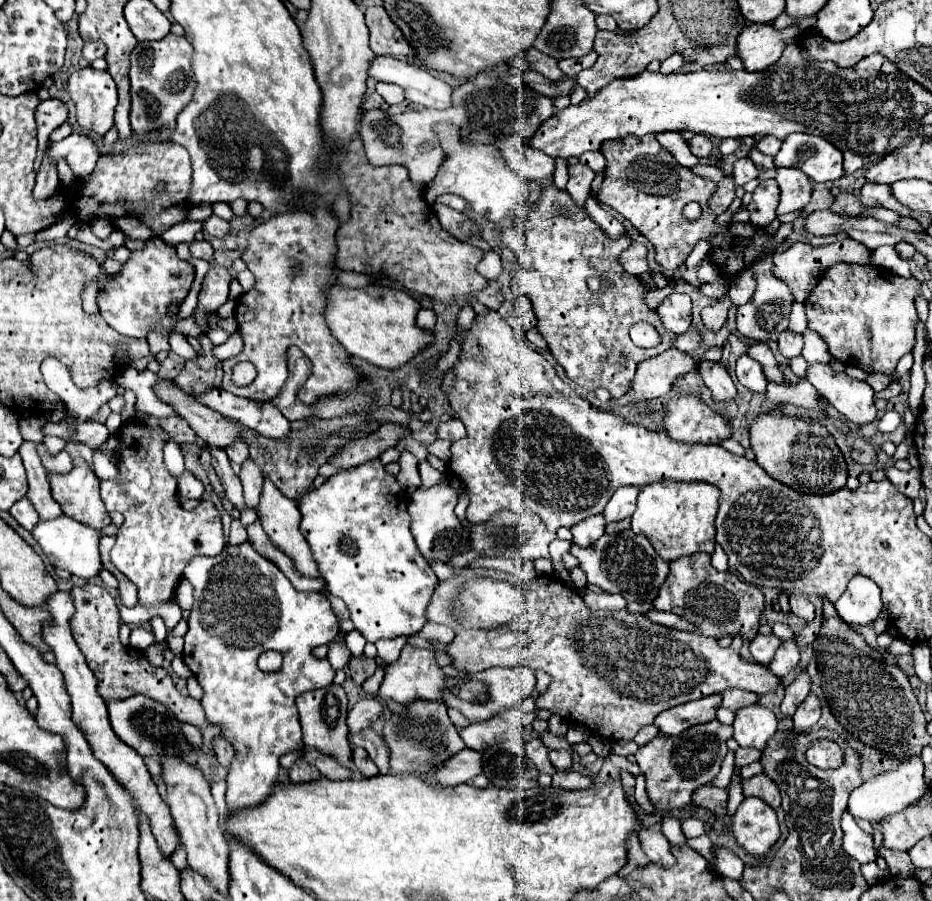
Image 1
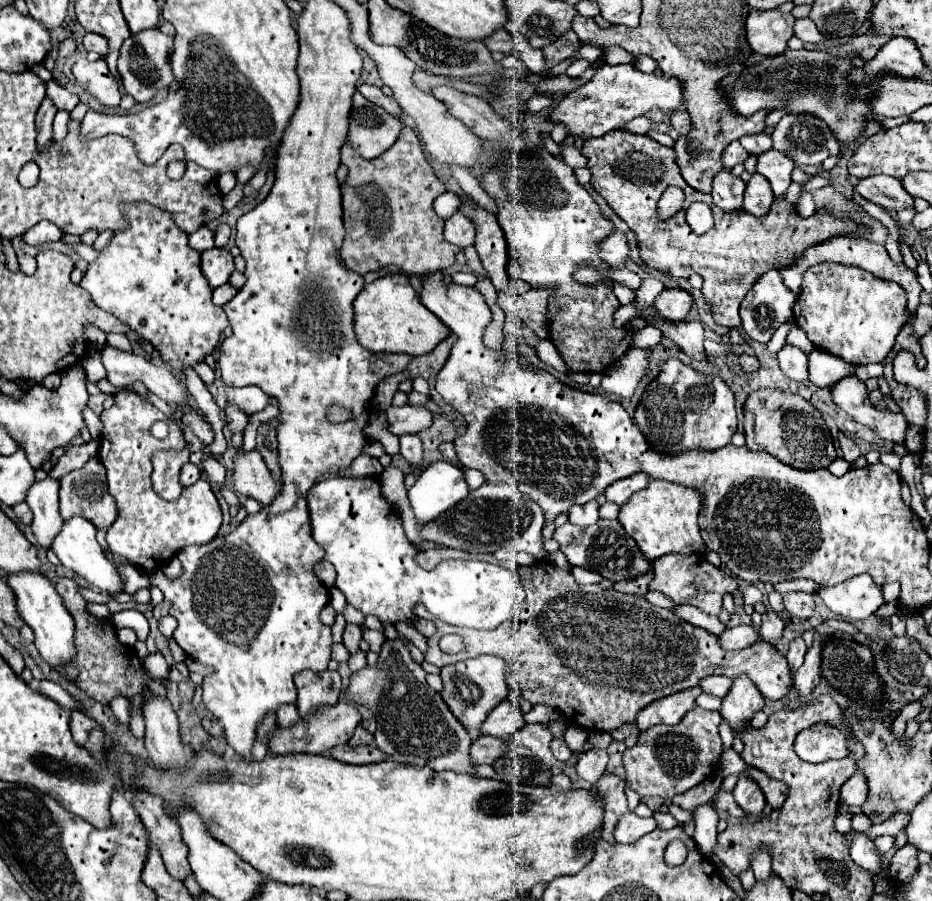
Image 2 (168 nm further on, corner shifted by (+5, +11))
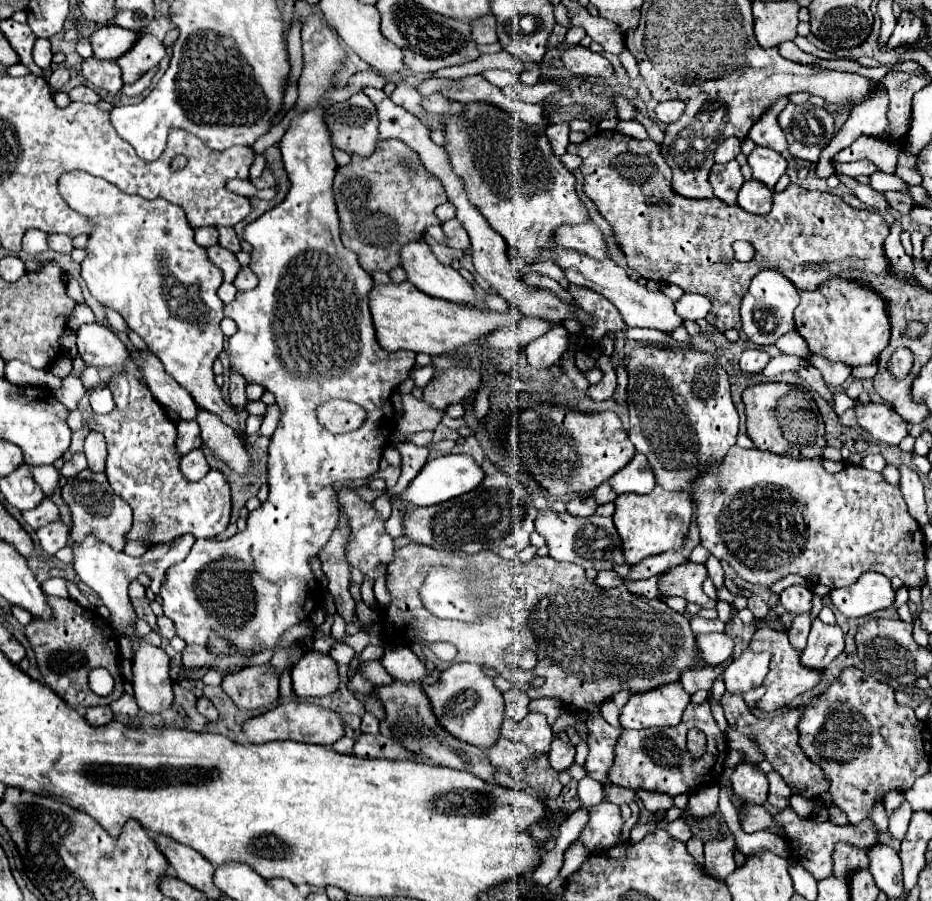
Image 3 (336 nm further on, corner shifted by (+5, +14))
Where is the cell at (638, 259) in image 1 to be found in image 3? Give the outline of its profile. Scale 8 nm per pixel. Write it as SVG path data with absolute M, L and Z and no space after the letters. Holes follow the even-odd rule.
M588 221L586 225L560 227L560 233L556 233L556 243L576 249L596 261L608 259L608 245L604 241L604 235L592 221Z

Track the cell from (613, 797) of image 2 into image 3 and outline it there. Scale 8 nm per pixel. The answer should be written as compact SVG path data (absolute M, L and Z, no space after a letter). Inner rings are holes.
M590 715L586 719L586 725L590 729L588 735L588 759L584 763L584 769L592 779L598 779L602 785L612 785L608 779L608 771L614 765L614 747L620 737L620 729L614 729L604 721L602 715Z

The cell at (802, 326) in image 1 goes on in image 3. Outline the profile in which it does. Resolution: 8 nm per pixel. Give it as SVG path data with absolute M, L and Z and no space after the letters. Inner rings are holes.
M746 349L740 355L740 369L748 373L758 373L766 367L768 361L770 361L770 355L764 349Z

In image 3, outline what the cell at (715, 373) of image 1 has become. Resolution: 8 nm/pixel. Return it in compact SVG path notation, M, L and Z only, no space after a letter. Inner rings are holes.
M556 247L556 259L554 259L564 271L566 271L566 279L574 285L582 285L588 287L600 295L604 295L608 301L612 301L616 305L616 309L620 311L620 315L624 317L627 328L616 332L614 340L614 351L611 356L612 364L616 370L618 363L624 363L626 354L624 350L626 333L632 327L650 327L650 329L660 329L666 333L676 331L682 325L682 319L676 315L674 311L674 301L670 301L662 291L648 291L644 285L640 285L638 281L632 281L626 273L624 267L620 267L616 261L612 259L604 259L604 261L594 261L588 255L582 255L574 249L566 249L566 247Z

